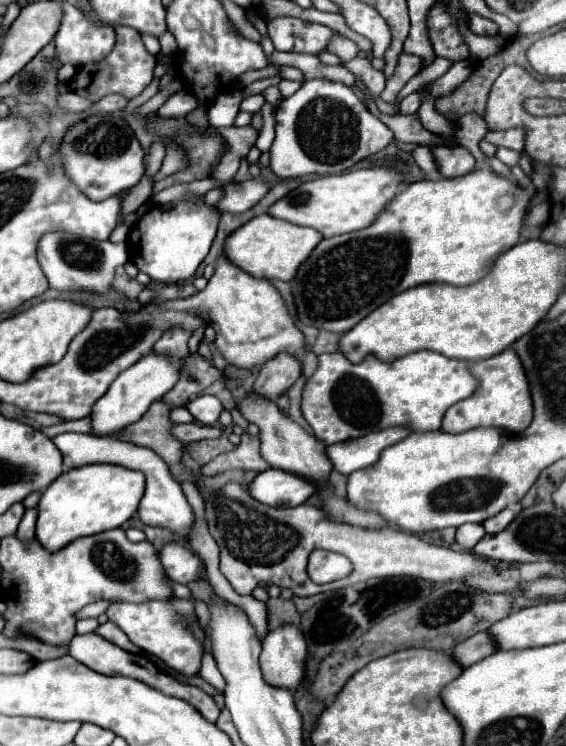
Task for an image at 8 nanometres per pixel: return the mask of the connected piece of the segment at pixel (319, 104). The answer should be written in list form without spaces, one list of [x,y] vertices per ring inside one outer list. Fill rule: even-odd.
[[[313,79],[305,81],[297,93],[285,97],[275,109],[275,141],[271,145],[271,161],[269,169],[279,179],[295,179],[303,175],[325,175],[325,173],[341,173],[353,167],[357,161],[379,153],[393,139],[393,131],[381,123],[359,97],[345,83],[329,81],[329,79]]]

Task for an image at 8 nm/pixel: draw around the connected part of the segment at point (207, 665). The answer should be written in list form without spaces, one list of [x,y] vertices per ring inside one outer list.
[[[209,653],[203,655],[203,665],[201,665],[199,675],[201,675],[207,683],[211,683],[217,691],[221,691],[221,693],[225,691],[225,679],[223,679],[223,675],[219,673],[217,663],[215,663],[215,659],[213,659]]]

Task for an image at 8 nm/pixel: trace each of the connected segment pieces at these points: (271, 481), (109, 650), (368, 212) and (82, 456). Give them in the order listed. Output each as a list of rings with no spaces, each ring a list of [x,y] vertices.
[[[267,469],[249,483],[249,493],[269,507],[295,507],[305,503],[315,493],[315,487],[307,479],[287,475],[287,471]]]
[[[87,633],[87,635],[75,635],[69,643],[69,655],[81,663],[85,663],[89,669],[95,669],[97,673],[103,673],[103,675],[125,675],[125,677],[133,677],[133,679],[139,679],[159,691],[163,691],[165,695],[173,695],[173,697],[179,697],[179,699],[185,699],[189,701],[209,723],[215,723],[221,709],[215,705],[215,701],[211,699],[209,701],[209,695],[205,691],[201,691],[199,687],[193,687],[193,685],[187,685],[187,683],[181,683],[177,679],[173,679],[171,675],[163,673],[153,661],[149,661],[143,653],[129,653],[129,651],[123,651],[121,647],[113,645],[111,641],[103,639],[101,635],[97,633]]]
[[[373,167],[347,171],[341,175],[325,175],[301,183],[287,197],[271,205],[269,215],[291,221],[293,225],[313,227],[323,233],[323,237],[335,237],[369,227],[377,219],[381,209],[397,195],[401,183],[403,175],[393,167]]]
[[[63,433],[63,435],[57,435],[53,443],[63,453],[65,469],[75,469],[75,467],[91,465],[91,463],[115,463],[127,469],[143,471],[147,477],[147,487],[145,487],[145,495],[137,511],[141,523],[151,525],[151,527],[163,527],[183,539],[189,539],[193,525],[195,525],[195,513],[191,505],[187,503],[181,491],[181,485],[173,479],[167,463],[155,451],[147,447],[137,447],[125,441],[117,441],[113,437],[95,437],[95,435],[83,435],[83,433]]]

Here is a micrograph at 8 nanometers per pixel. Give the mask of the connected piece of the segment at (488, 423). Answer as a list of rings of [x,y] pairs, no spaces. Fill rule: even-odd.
[[[505,349],[495,357],[473,363],[469,371],[479,381],[479,387],[471,397],[449,407],[441,429],[447,433],[461,433],[475,427],[499,427],[511,435],[523,433],[533,419],[533,403],[527,375],[519,363],[519,355],[515,355],[513,349]]]

